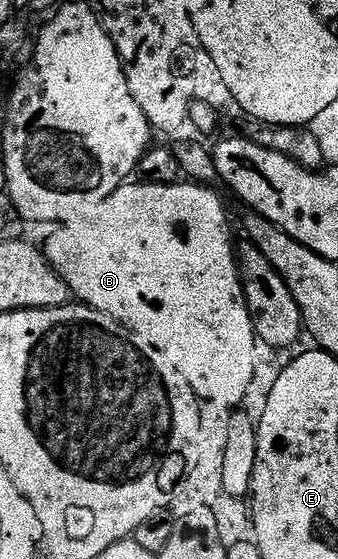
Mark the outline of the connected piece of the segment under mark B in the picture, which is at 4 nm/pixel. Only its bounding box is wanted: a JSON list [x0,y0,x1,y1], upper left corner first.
[44,180,260,408]

